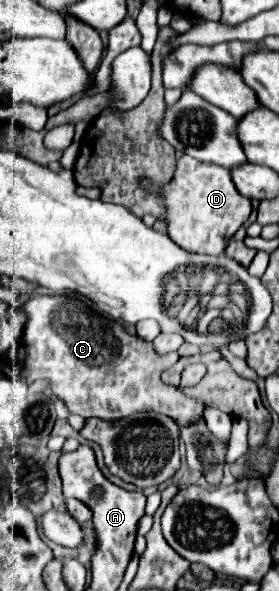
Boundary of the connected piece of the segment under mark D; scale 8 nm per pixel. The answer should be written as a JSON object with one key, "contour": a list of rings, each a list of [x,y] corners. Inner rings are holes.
{"contour":[[[181,156],[177,160],[175,174],[163,188],[157,188],[147,178],[139,180],[143,190],[149,190],[163,198],[163,204],[167,208],[167,232],[171,234],[171,240],[187,252],[219,256],[251,214],[251,200],[237,192],[227,168],[199,162],[191,156]]]}

